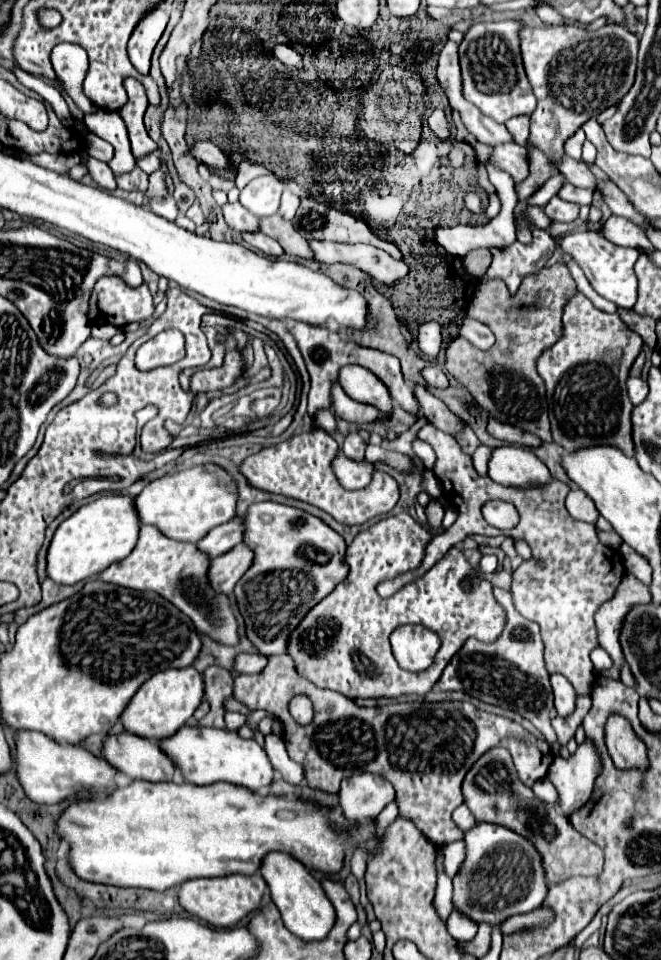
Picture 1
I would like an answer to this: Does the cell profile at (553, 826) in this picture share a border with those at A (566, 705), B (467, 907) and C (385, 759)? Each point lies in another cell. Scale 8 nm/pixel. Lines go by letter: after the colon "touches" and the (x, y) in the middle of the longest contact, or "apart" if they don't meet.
A: apart
B: touches (522, 837)
C: touches (482, 755)

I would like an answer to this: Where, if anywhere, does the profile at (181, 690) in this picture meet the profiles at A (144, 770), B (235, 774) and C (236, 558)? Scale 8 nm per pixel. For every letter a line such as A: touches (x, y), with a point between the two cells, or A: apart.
A: touches (139, 735)
B: touches (173, 733)
C: apart

